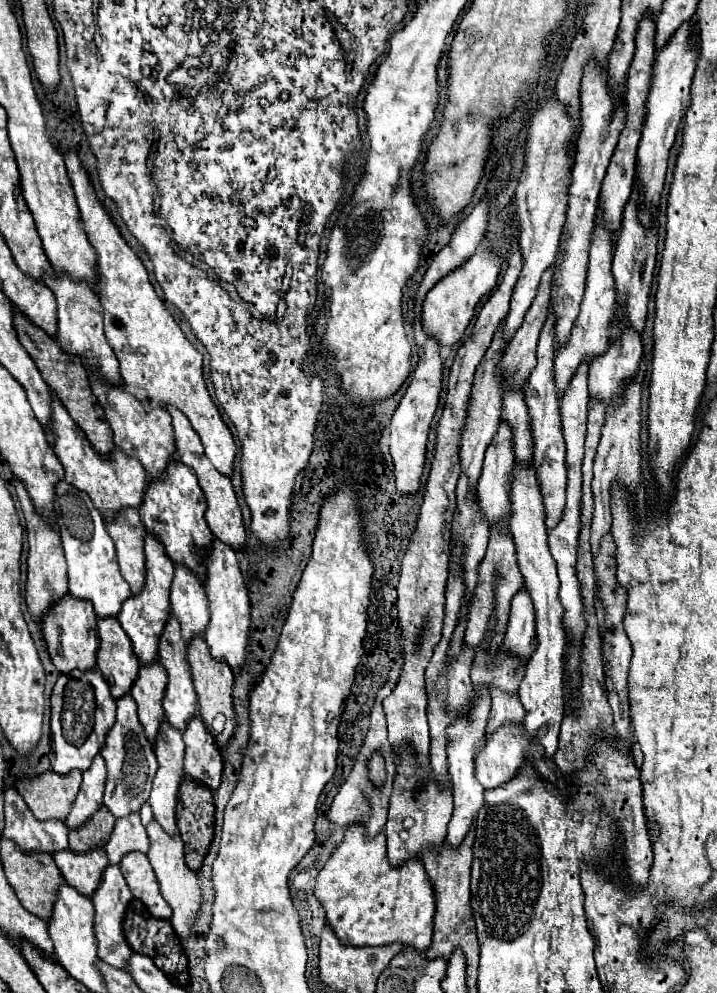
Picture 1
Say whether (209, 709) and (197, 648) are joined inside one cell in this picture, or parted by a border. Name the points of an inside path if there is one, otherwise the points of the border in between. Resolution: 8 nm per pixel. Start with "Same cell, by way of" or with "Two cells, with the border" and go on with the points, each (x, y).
Same cell, by way of (209, 671)

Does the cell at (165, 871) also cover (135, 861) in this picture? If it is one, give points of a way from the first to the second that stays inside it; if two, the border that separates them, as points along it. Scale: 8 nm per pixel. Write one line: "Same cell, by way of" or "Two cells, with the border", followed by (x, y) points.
Two cells, with the border (147, 853), (151, 867), (154, 869), (160, 892), (172, 909), (172, 917), (170, 919)

